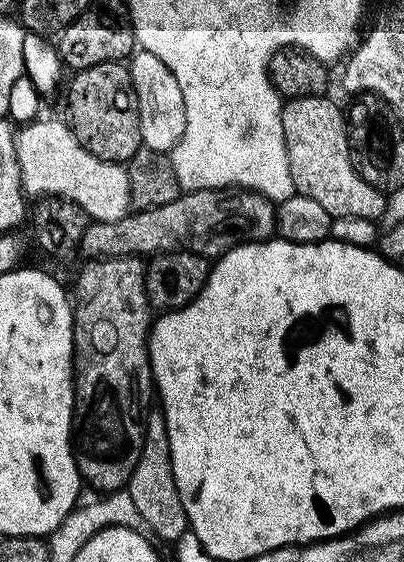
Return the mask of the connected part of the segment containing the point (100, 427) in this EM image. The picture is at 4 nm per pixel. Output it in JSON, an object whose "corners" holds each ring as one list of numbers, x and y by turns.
{"corners":[[102,256,90,259,81,268,77,276,77,300,72,301,73,309,73,457,77,460,77,468,81,471,81,479,86,485,98,488,98,493,108,494,120,492,126,487,135,470,135,462,139,462,141,443,145,441,145,426,143,423,143,412,141,416,141,388,145,392,152,393,155,385,153,383,153,371,149,365,149,330,151,327,151,309,147,290,145,289,145,270,147,264,139,256]]}

